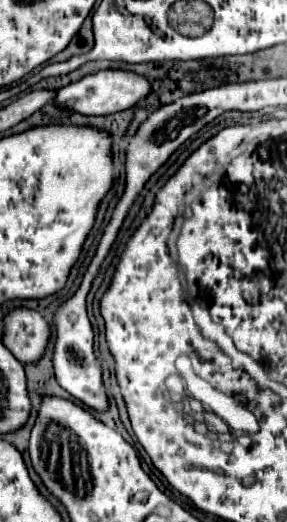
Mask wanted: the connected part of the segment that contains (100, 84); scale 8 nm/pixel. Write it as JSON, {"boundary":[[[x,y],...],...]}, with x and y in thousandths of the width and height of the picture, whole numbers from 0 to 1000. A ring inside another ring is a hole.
{"boundary":[[[362,132],[216,167],[195,182],[195,201],[237,205],[286,220],[383,220],[383,216],[411,216],[467,205],[488,190],[516,186],[523,174],[530,174],[523,155],[481,140],[425,136],[425,132]]]}

